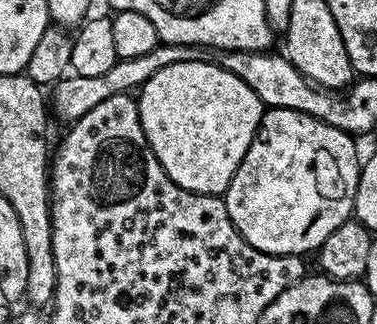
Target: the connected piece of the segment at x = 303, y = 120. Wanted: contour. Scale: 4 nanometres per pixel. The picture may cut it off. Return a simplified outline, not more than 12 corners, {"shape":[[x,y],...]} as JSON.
{"shape":[[265,109],[222,197],[267,254],[353,217],[353,135]]}

